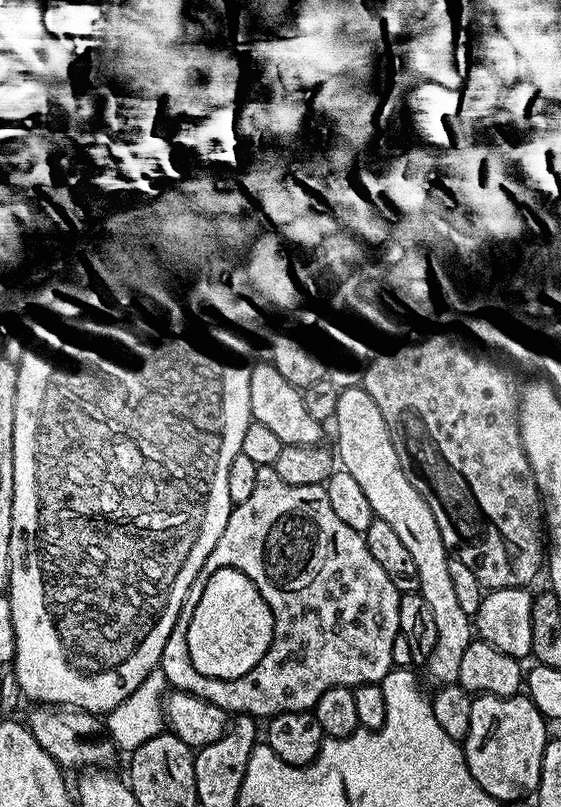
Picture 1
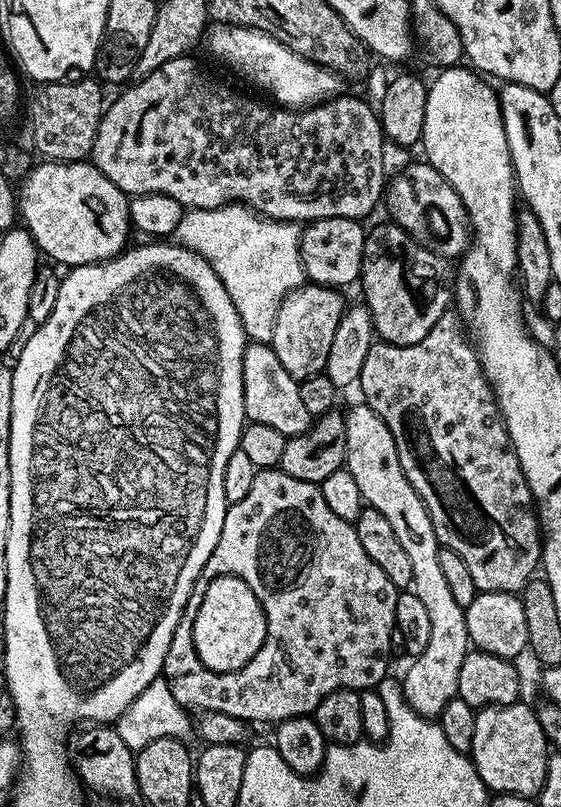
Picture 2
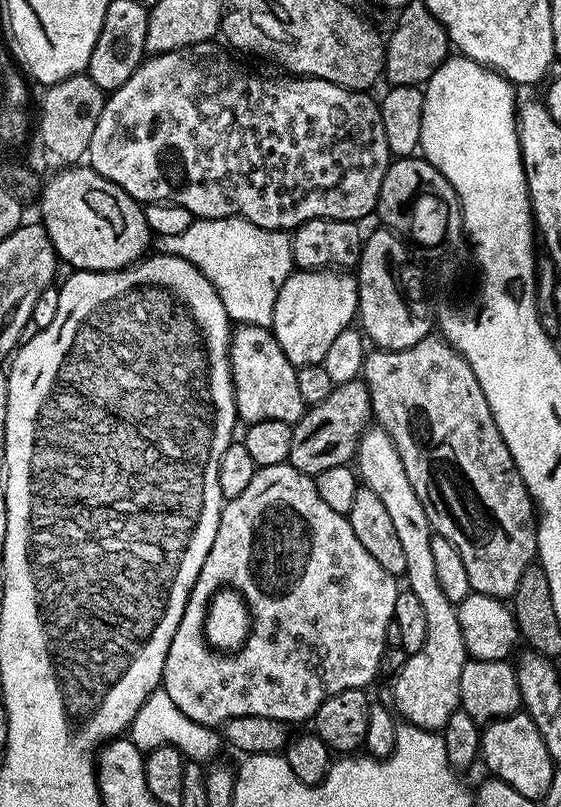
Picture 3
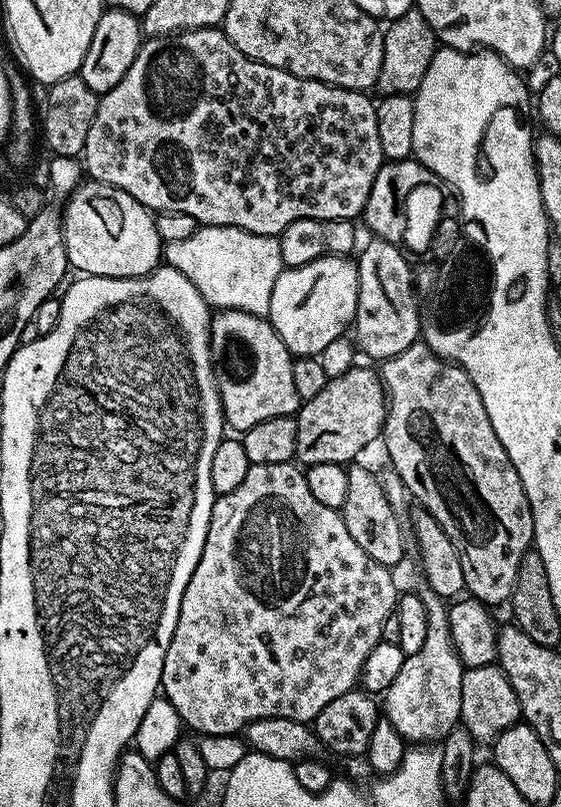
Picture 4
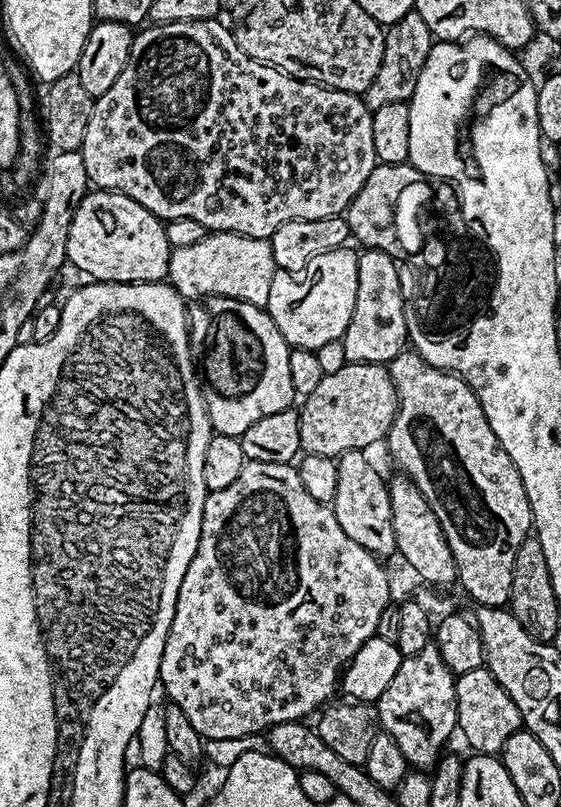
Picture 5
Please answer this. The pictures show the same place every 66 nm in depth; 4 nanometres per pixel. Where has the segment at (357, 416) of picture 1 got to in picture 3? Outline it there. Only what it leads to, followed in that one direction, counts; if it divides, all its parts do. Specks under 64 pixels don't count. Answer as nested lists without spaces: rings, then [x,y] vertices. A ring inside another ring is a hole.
[[[379,426],[365,428],[360,435],[354,464],[363,487],[374,490],[374,494],[382,498],[390,519],[394,521],[394,530],[398,530],[402,551],[406,554],[404,576],[408,580],[407,591],[413,592],[422,601],[422,611],[426,614],[426,642],[422,642],[422,650],[411,653],[400,671],[395,673],[391,703],[401,717],[404,715],[407,723],[428,732],[440,732],[450,714],[460,708],[462,666],[470,657],[462,642],[462,626],[458,626],[456,605],[446,598],[446,594],[442,594],[442,586],[438,586],[434,554],[430,551],[434,535],[432,526],[428,523],[422,502],[418,502],[418,494],[414,494],[414,486],[410,486],[410,478],[406,478],[402,458],[398,458],[398,450],[386,429]]]

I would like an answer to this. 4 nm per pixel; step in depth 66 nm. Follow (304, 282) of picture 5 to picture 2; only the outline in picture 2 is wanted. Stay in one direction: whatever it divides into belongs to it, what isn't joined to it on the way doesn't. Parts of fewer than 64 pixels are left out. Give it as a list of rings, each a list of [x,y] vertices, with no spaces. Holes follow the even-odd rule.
[[[305,282],[282,302],[270,343],[274,354],[278,354],[278,362],[282,362],[282,366],[286,368],[286,374],[290,374],[297,382],[323,373],[326,358],[330,354],[330,345],[334,342],[334,330],[338,330],[338,322],[344,316],[346,307],[346,301],[340,296],[343,295],[337,289],[327,288],[324,284]]]

